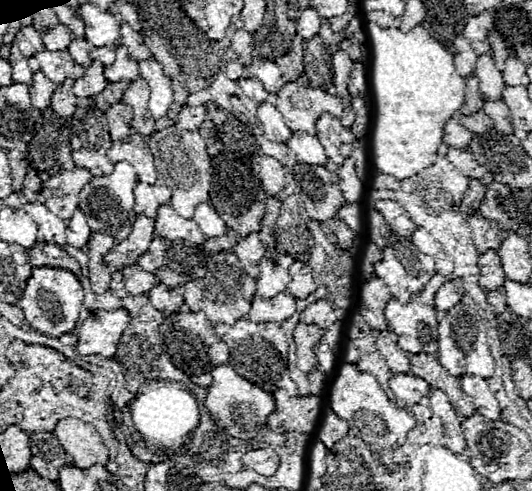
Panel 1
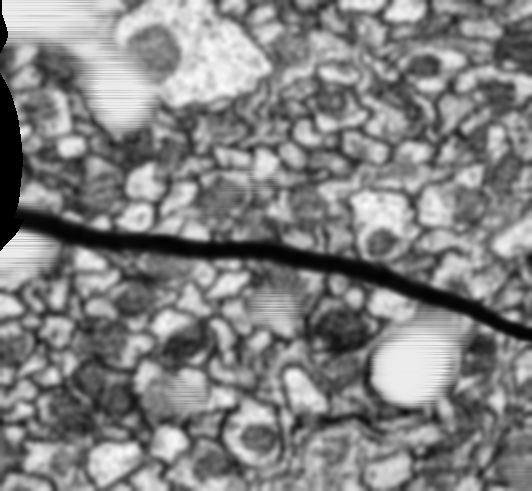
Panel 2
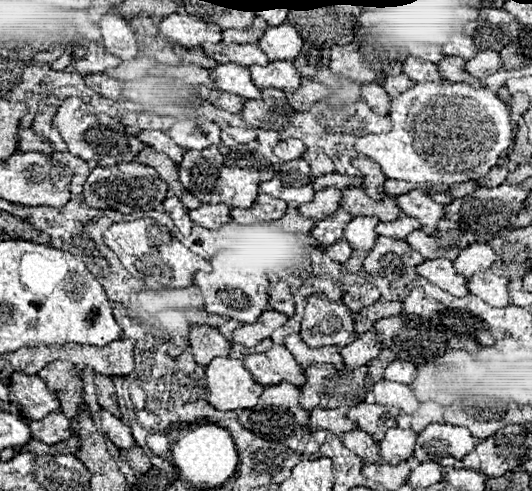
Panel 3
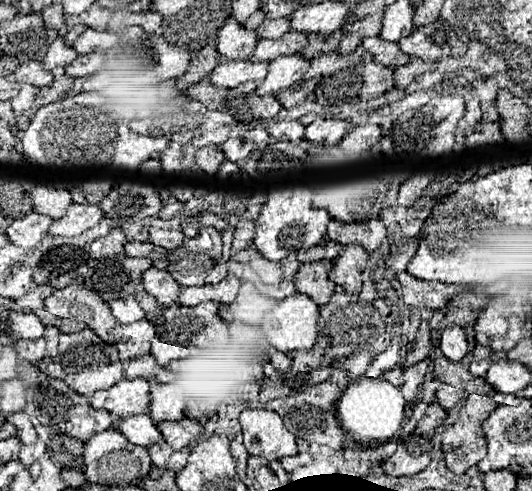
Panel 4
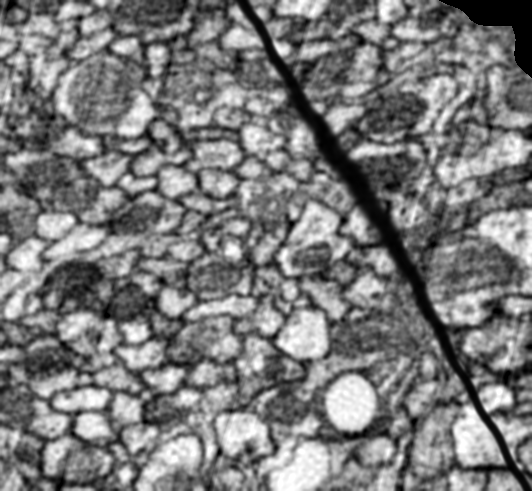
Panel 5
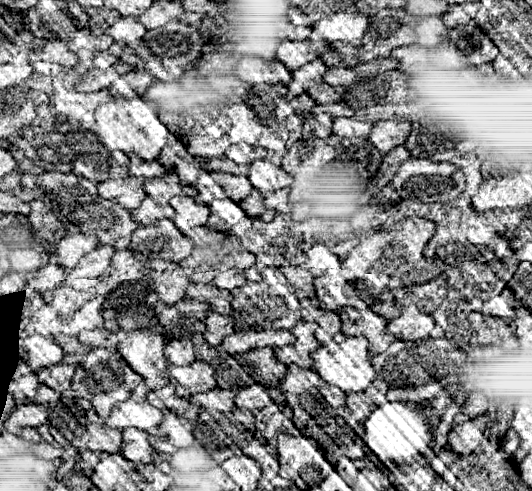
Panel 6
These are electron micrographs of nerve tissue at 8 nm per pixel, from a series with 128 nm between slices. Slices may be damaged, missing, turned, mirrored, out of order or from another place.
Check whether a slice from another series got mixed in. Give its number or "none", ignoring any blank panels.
none

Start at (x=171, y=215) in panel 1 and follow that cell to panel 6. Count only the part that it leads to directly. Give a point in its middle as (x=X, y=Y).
(x=199, y=378)

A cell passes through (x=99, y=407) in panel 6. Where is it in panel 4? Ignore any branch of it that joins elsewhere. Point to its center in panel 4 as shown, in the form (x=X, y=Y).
(x=84, y=360)

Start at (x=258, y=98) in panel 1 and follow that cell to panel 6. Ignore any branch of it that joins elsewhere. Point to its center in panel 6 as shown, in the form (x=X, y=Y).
(x=12, y=285)

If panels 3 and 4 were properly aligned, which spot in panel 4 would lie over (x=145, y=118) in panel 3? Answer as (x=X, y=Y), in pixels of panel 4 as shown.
(x=387, y=108)

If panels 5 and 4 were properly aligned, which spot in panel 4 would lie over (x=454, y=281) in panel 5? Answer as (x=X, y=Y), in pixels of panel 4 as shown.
(x=458, y=246)

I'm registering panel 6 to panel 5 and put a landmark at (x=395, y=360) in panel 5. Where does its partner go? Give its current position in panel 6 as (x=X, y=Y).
(x=452, y=390)

